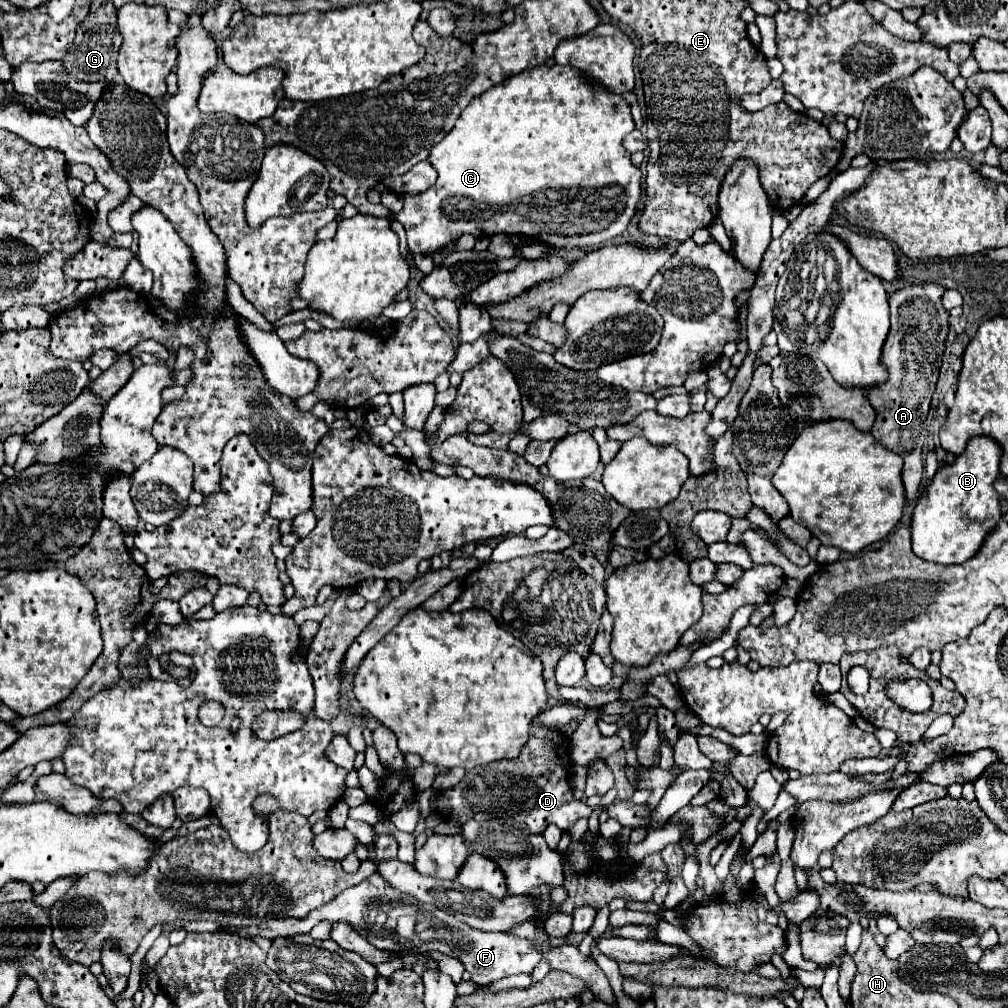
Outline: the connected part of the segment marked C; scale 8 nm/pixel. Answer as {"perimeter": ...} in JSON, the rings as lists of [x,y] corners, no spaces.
{"perimeter":[[[537,66],[537,68],[523,70],[523,72],[503,80],[501,84],[487,90],[483,96],[475,98],[471,102],[471,106],[467,106],[467,110],[463,110],[463,114],[457,118],[453,130],[431,150],[429,162],[433,164],[433,168],[439,174],[437,182],[431,188],[427,188],[423,194],[405,194],[405,208],[395,218],[405,226],[409,250],[415,254],[423,254],[423,252],[431,254],[431,252],[443,250],[451,240],[455,240],[463,234],[473,234],[475,238],[495,236],[495,234],[519,234],[519,236],[527,236],[527,238],[533,238],[533,240],[539,240],[545,244],[553,244],[553,246],[565,248],[565,250],[595,246],[595,244],[601,244],[601,242],[607,242],[607,240],[619,236],[621,232],[625,232],[631,218],[637,214],[637,208],[641,202],[641,188],[643,188],[641,186],[643,184],[641,170],[631,164],[631,154],[621,144],[621,140],[633,128],[635,126],[633,126],[633,118],[631,118],[631,108],[623,100],[623,96],[603,92],[601,86],[599,86],[599,90],[595,90],[595,86],[589,86],[583,80],[583,76],[579,74],[579,70],[573,70],[571,66]]]}

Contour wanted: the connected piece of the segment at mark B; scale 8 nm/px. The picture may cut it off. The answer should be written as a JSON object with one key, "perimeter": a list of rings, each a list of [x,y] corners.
{"perimeter":[[[975,436],[953,464],[937,470],[923,496],[917,498],[913,510],[913,552],[921,560],[963,564],[979,552],[987,532],[995,528],[1001,518],[999,496],[993,488],[993,482],[999,476],[1001,454],[1001,446],[993,438]]]}

